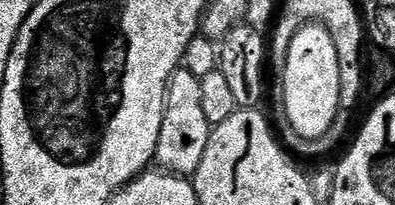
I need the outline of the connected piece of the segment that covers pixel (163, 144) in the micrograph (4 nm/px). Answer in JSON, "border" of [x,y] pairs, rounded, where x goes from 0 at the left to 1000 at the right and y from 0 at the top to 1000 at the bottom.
{"border":[[[456,322],[423,405],[423,493],[408,595],[408,673],[397,673],[390,795],[415,839],[466,868],[491,863],[499,810],[509,810],[509,771],[519,771],[519,712],[529,712],[537,620],[509,522],[506,376],[491,371],[473,322]]]}

